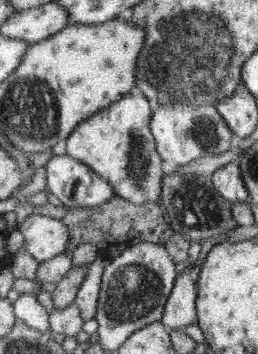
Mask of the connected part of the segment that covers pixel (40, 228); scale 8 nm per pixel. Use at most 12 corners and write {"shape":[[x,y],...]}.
{"shape":[[30,213],[16,230],[39,263],[66,254],[72,232],[57,216]]}

